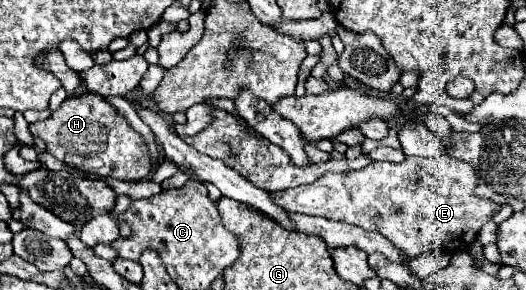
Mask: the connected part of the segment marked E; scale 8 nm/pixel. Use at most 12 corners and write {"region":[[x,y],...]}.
{"region":[[448,154],[272,192],[288,212],[466,250],[500,206]]}

